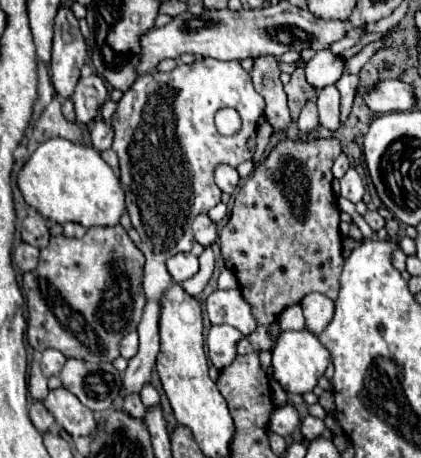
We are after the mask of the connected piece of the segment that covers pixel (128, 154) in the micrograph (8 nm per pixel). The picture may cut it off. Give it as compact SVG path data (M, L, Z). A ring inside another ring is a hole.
M200 57L192 65L178 65L168 73L152 71L140 75L118 101L118 109L112 115L112 149L120 157L120 183L126 193L126 209L142 239L140 251L146 257L144 293L148 299L138 325L140 349L124 371L120 399L140 393L150 381L160 345L160 295L172 285L166 261L180 251L192 249L192 219L220 203L222 191L214 183L214 169L220 163L238 167L252 159L258 117L262 113L264 99L256 93L252 77L242 69L240 61L216 61L210 57ZM222 107L232 107L242 117L242 127L232 137L222 137L214 125L214 115Z

